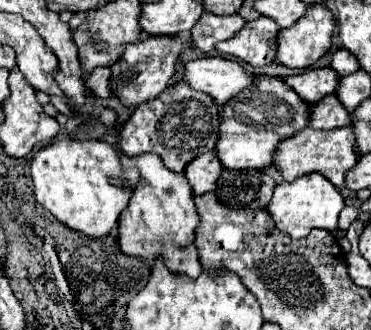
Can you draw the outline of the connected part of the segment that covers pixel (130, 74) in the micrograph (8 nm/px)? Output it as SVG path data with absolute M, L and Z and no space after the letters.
M149 36L139 42L127 44L123 56L109 68L111 70L111 94L121 100L123 106L127 108L137 108L143 102L149 102L157 98L171 76L175 74L175 64L183 54L183 42L175 36Z

